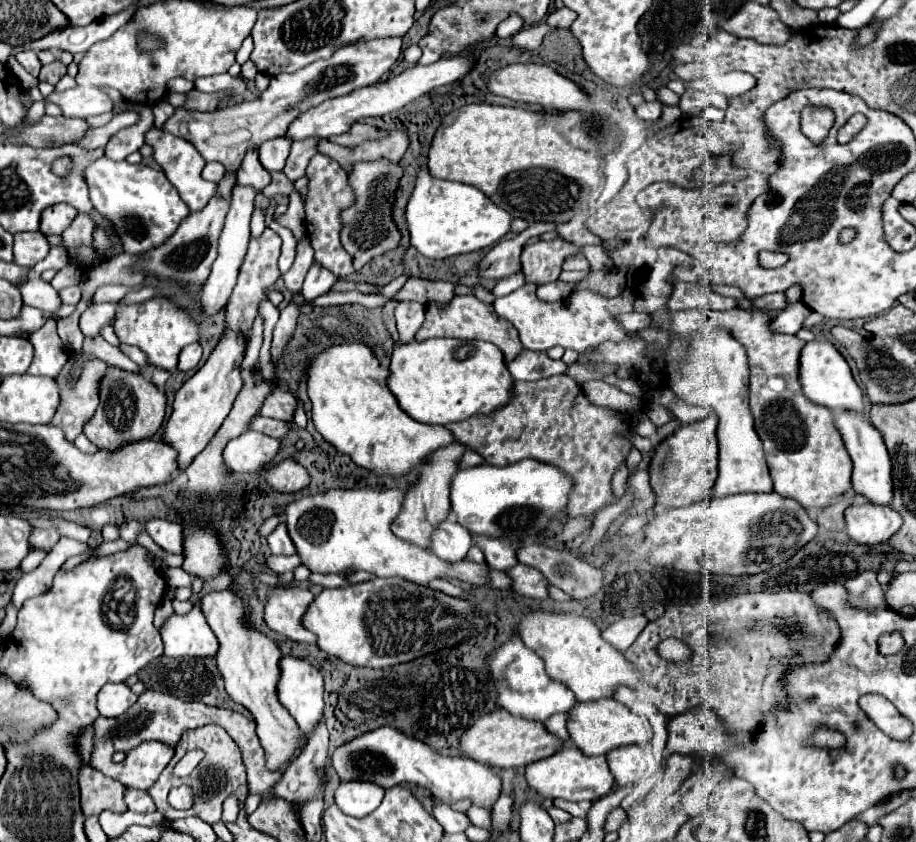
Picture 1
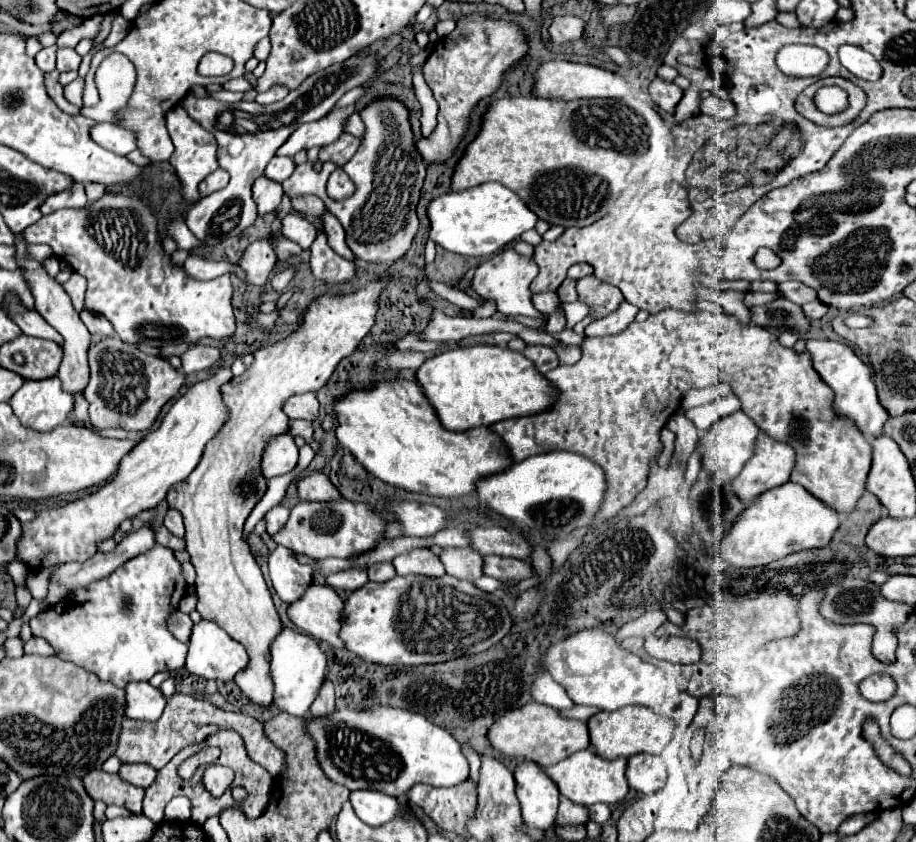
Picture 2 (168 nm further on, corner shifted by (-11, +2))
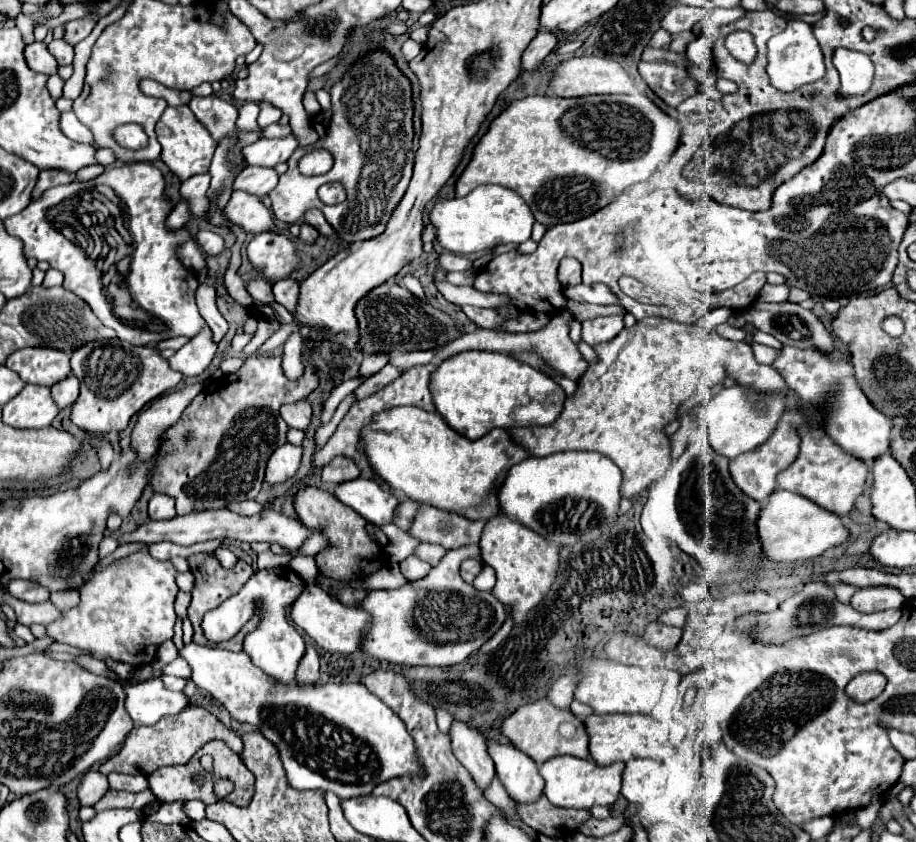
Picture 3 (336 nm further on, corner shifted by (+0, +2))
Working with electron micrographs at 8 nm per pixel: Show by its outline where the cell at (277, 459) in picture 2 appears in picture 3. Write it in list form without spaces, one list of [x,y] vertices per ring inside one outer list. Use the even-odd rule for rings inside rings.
[[[283,444],[281,448],[277,448],[271,454],[269,462],[267,462],[265,480],[269,484],[281,484],[281,482],[289,480],[291,476],[295,476],[295,472],[301,466],[301,454],[303,454],[303,448],[301,446]]]

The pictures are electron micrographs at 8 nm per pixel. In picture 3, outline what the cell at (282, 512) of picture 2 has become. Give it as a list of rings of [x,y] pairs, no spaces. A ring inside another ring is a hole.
[[[249,500],[249,502],[233,502],[229,504],[229,510],[233,510],[235,514],[241,514],[241,516],[253,516],[257,512],[261,512],[261,504],[257,504],[255,500]]]

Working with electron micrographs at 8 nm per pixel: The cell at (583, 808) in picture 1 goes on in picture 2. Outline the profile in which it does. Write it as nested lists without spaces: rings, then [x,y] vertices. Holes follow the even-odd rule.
[[[594,804],[590,806],[590,820],[596,824],[604,824],[610,818],[610,808],[606,804]]]

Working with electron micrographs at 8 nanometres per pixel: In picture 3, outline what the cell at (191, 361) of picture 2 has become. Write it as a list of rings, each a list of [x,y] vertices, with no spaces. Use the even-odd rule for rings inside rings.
[[[203,326],[201,334],[193,336],[169,358],[169,364],[183,376],[199,376],[211,364],[215,350],[217,344],[213,342],[213,332],[209,326]]]

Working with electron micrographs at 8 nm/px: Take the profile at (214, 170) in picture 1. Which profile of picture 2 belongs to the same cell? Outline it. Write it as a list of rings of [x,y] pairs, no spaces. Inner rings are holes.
[[[218,168],[218,170],[214,170],[212,174],[208,174],[208,176],[200,182],[200,194],[202,194],[202,196],[208,196],[208,194],[224,188],[226,184],[228,184],[228,172],[222,170],[222,168]]]

